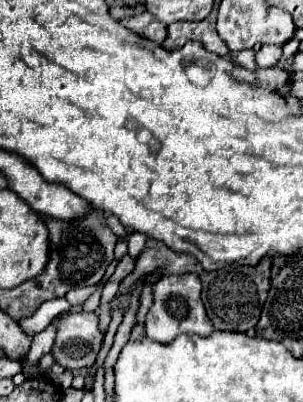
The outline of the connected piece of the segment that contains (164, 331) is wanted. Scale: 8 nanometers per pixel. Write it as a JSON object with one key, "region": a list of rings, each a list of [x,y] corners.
{"region":[[[195,274],[181,276],[163,276],[153,284],[153,304],[145,318],[147,336],[165,344],[171,342],[179,332],[193,332],[199,336],[209,336],[213,332],[213,324],[207,318],[205,306],[201,302],[201,280]]]}

